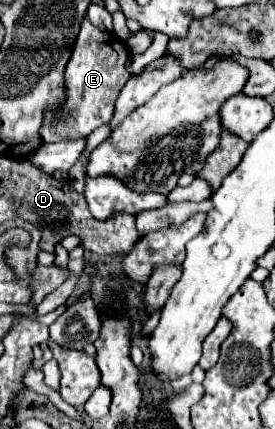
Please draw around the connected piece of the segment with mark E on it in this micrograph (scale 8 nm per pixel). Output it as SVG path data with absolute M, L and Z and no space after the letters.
M86 18L72 48L70 62L66 64L66 104L56 114L46 114L46 126L42 126L42 140L60 142L86 138L94 128L110 122L118 90L130 78L130 72L126 70L126 60L128 50L124 42L112 32L98 30Z

